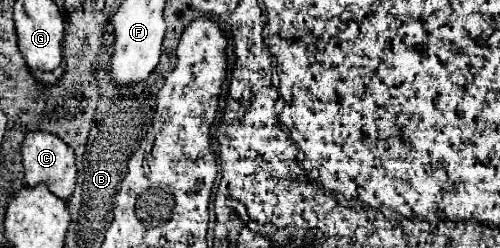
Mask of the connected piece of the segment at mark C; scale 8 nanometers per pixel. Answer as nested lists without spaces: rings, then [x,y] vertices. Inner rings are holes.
[[[26,132],[24,144],[22,144],[22,164],[24,164],[24,182],[26,186],[38,186],[44,182],[54,196],[60,200],[66,200],[72,196],[76,188],[76,164],[74,164],[74,152],[70,146],[66,146],[56,134],[52,132]]]

